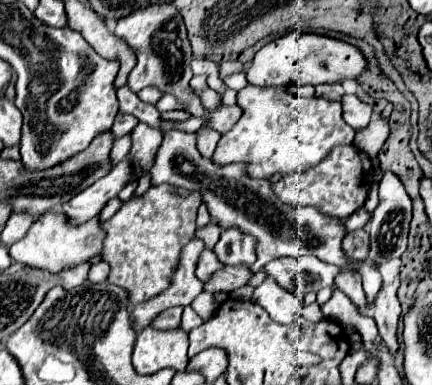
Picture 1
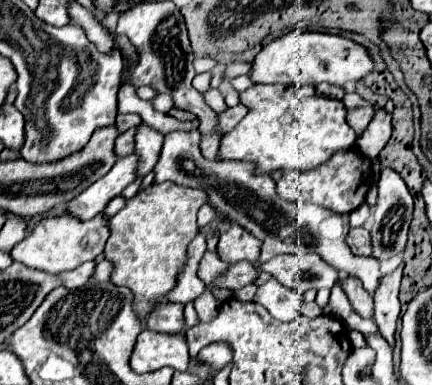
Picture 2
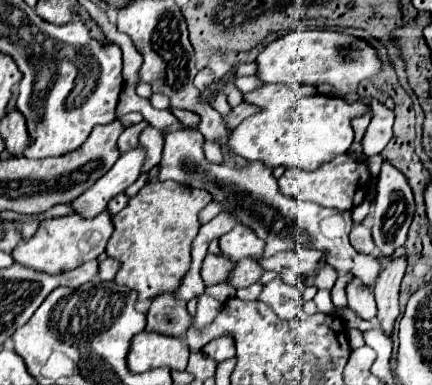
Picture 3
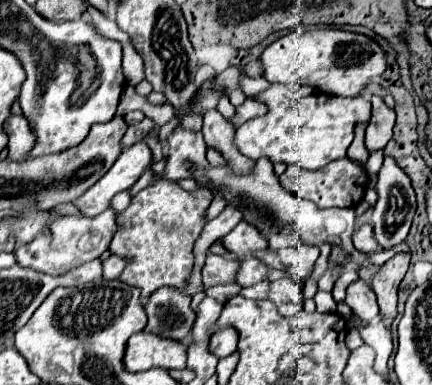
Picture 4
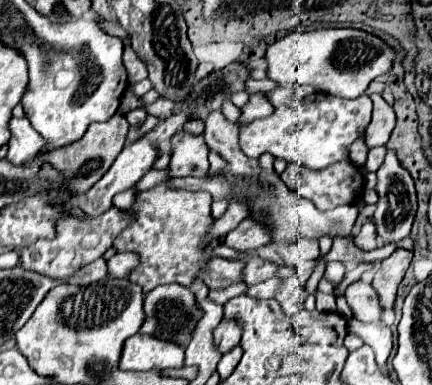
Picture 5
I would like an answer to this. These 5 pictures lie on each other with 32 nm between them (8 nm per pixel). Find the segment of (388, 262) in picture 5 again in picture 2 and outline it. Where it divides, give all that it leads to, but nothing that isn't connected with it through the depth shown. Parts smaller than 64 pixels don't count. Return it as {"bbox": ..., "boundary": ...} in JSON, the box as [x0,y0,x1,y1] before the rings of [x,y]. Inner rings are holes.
{"bbox":[374,262,404,346],"boundary":[[[404,262],[390,272],[388,276],[380,278],[380,284],[374,292],[374,318],[376,324],[382,332],[382,336],[394,346],[394,330],[396,330],[396,320],[400,316],[400,302],[398,302],[398,288],[400,288],[400,280],[402,280],[402,270],[404,270]]]}

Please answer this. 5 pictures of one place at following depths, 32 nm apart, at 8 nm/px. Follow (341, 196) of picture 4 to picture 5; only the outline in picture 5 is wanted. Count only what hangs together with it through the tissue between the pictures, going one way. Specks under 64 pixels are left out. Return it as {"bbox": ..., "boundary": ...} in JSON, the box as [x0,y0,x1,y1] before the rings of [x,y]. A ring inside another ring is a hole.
{"bbox":[280,162,364,212],"boundary":[[[338,162],[324,170],[310,170],[300,164],[288,164],[286,170],[280,174],[280,178],[288,188],[296,190],[302,198],[314,202],[316,208],[320,208],[322,212],[344,204],[352,204],[352,200],[362,192],[362,186],[364,186],[364,178],[358,174],[358,168],[350,162]]]}

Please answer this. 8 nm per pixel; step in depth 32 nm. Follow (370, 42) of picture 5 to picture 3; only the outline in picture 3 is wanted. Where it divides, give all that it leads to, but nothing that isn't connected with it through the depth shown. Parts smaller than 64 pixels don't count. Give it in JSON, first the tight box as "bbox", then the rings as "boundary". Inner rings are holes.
{"bbox":[258,30,382,96],"boundary":[[[292,30],[270,42],[258,56],[258,78],[264,82],[282,82],[286,86],[328,84],[342,96],[358,92],[360,84],[378,72],[382,72],[382,60],[370,42],[332,30]]]}

